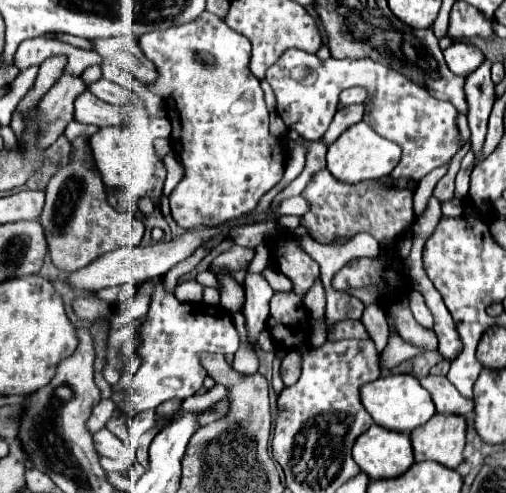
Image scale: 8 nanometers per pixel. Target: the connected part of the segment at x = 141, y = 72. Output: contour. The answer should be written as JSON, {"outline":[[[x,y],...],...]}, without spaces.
{"outline":[[[119,37],[119,39],[101,39],[93,41],[95,51],[105,57],[105,63],[115,63],[127,69],[137,81],[149,85],[157,79],[155,65],[143,55],[135,37]]]}

